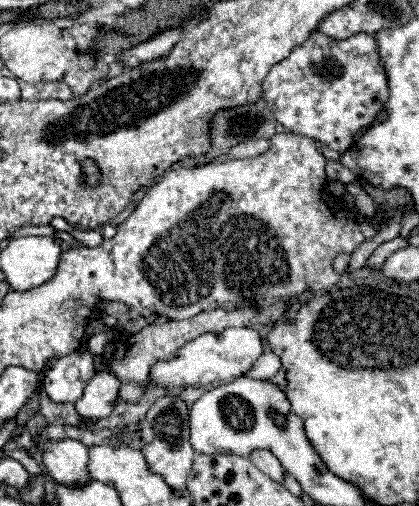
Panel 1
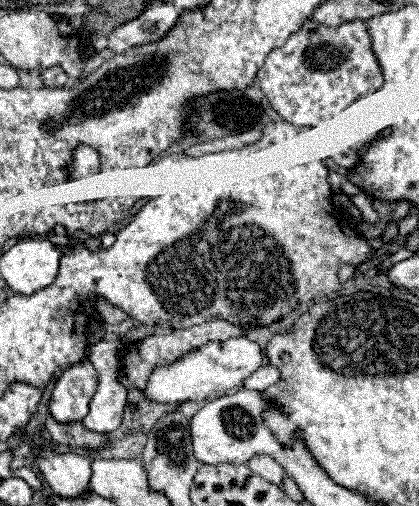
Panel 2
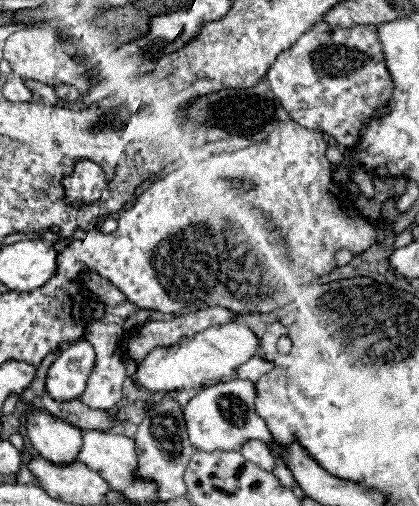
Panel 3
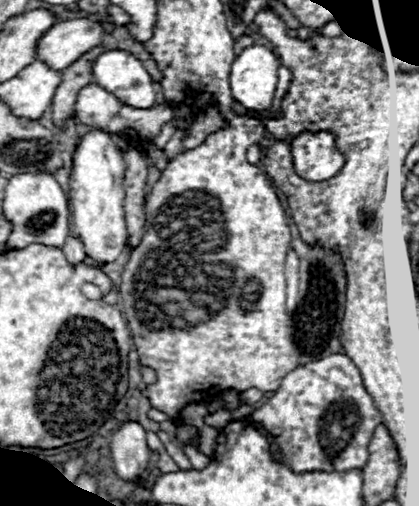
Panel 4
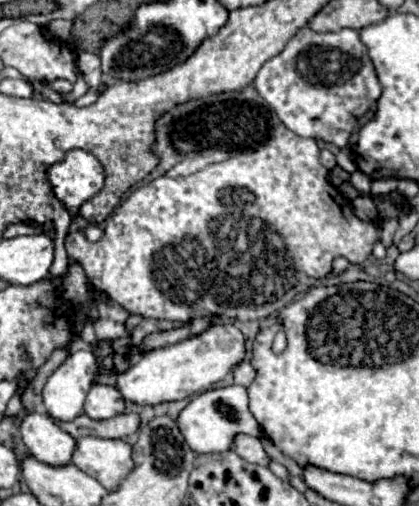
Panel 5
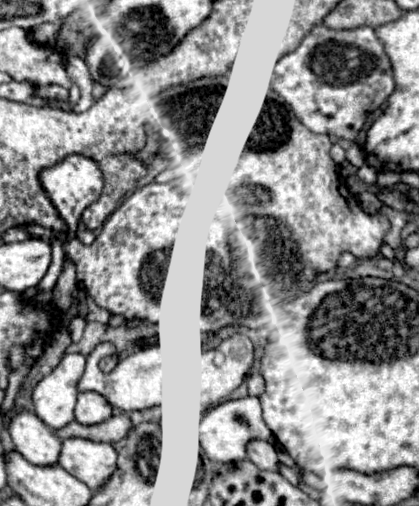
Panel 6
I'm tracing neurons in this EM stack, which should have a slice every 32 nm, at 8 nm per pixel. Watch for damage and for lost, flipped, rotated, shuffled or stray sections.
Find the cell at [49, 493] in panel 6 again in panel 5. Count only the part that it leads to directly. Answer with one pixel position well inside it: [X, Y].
[65, 488]

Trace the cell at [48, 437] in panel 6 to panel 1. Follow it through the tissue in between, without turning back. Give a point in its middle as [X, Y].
[67, 462]

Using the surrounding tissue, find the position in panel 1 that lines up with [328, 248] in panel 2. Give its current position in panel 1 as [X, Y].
[324, 237]

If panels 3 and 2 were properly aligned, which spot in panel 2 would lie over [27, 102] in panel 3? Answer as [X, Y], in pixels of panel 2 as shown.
[18, 86]

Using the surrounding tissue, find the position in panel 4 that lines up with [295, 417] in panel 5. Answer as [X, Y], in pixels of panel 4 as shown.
[19, 281]

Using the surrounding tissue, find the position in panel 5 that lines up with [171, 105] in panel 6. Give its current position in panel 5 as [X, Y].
[188, 114]

